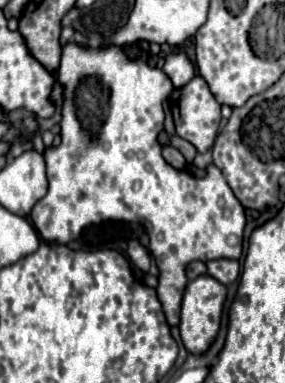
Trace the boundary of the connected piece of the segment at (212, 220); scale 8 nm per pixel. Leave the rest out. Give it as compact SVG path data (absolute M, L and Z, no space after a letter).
M74 40L64 44L62 62L56 72L56 80L62 88L62 142L60 146L46 148L44 152L48 192L36 202L30 218L46 242L58 244L68 244L76 240L84 228L106 220L142 224L150 236L150 252L160 270L160 282L156 288L158 298L168 324L178 326L180 296L184 296L184 288L188 284L186 266L194 260L238 260L242 256L246 214L214 164L208 166L208 176L198 180L187 170L178 170L164 160L162 146L158 144L158 134L164 128L162 102L170 96L174 87L160 68L148 64L150 42L138 40L134 44L140 48L140 60L128 60L128 56L124 56L124 48L116 44L106 44L102 48L82 46Z

